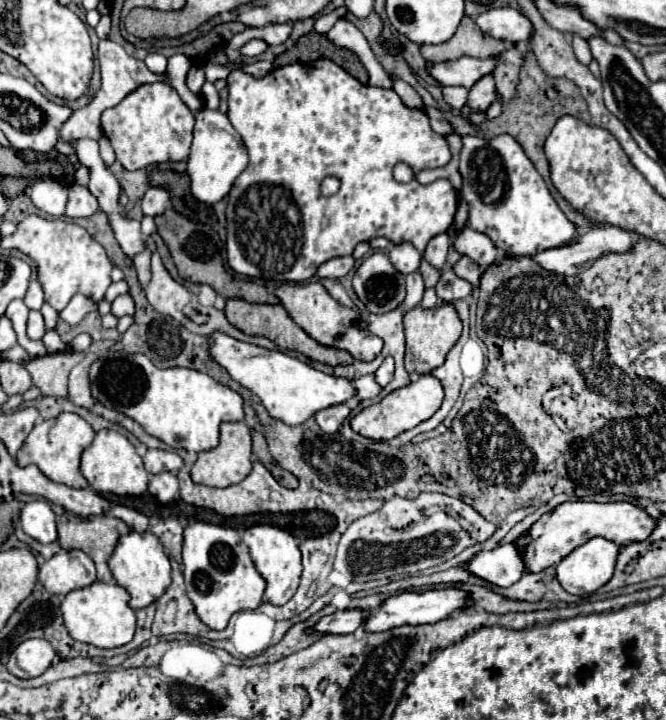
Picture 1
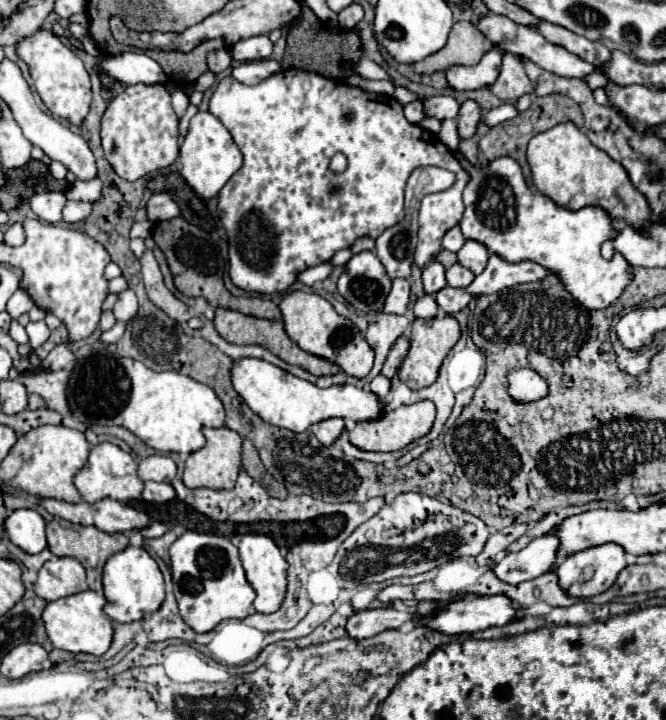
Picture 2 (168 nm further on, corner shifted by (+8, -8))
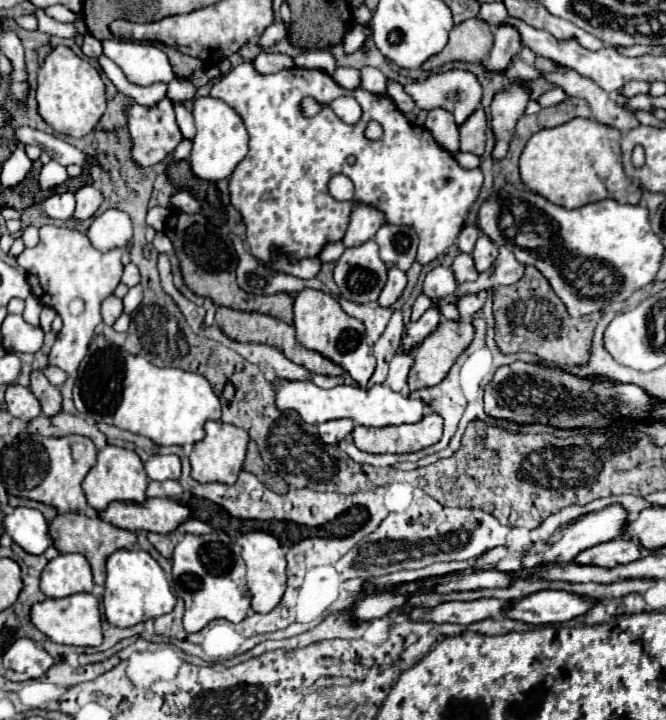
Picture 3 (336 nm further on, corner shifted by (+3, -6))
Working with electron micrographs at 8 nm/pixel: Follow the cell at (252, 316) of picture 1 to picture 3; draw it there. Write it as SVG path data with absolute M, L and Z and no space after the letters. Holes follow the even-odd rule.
M218 307L216 311L216 323L218 327L234 341L240 341L240 343L266 343L266 345L272 345L276 347L278 351L282 351L290 361L298 363L298 365L304 365L310 373L322 373L322 375L342 375L342 367L332 363L330 359L322 357L320 353L316 351L310 351L306 347L302 347L296 337L294 337L294 325L288 325L288 323L282 323L280 319L274 319L270 315L262 315L262 313L246 313L246 311L236 311L236 309L228 309L228 307Z

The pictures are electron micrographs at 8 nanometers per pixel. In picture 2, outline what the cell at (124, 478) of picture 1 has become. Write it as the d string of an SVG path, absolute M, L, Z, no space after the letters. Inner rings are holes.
M99 443L91 449L87 465L75 475L73 479L77 491L81 493L83 501L87 503L97 503L105 497L115 499L115 501L135 501L143 493L143 481L137 475L137 463L133 457L125 451L121 451L113 443Z

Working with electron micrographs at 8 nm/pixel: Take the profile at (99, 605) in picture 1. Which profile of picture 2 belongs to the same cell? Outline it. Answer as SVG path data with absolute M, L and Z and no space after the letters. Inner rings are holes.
M83 591L75 593L57 601L51 601L43 609L43 623L47 637L57 649L71 651L71 653L91 653L91 655L103 655L113 639L113 629L111 629L111 619L103 611L105 607L105 597L95 593L95 591Z

